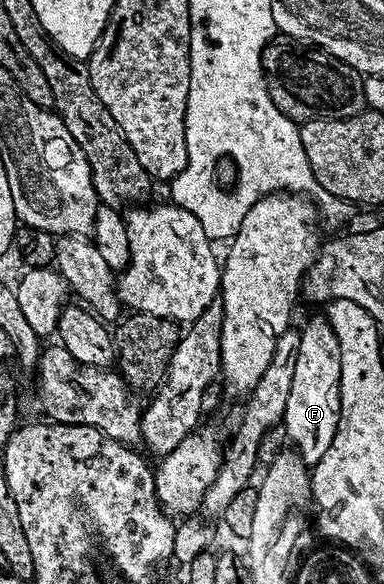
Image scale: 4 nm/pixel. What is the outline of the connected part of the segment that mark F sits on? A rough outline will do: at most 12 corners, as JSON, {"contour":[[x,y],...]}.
{"contour":[[327,317],[301,327],[282,423],[309,468],[341,418],[341,345]]}

